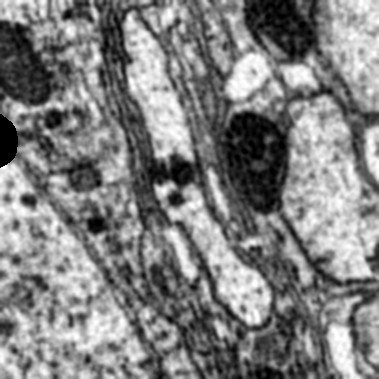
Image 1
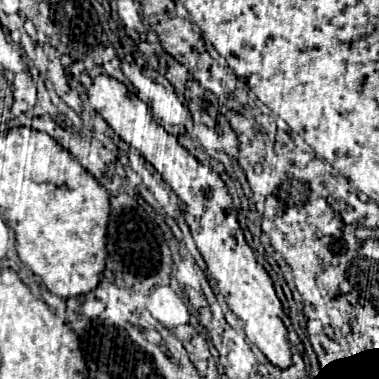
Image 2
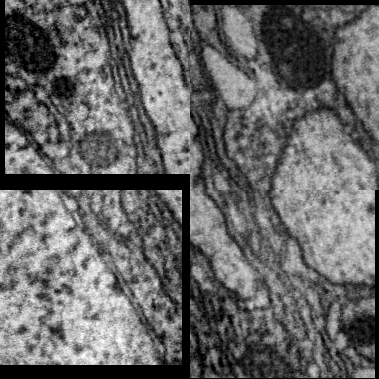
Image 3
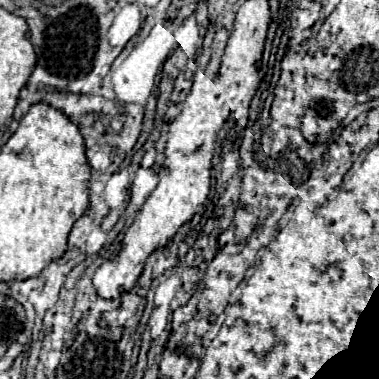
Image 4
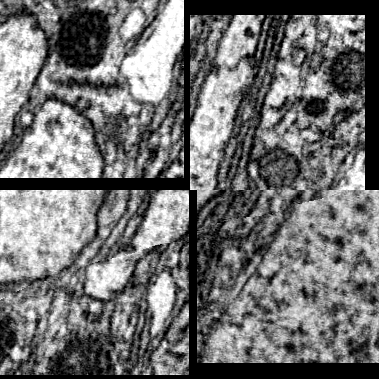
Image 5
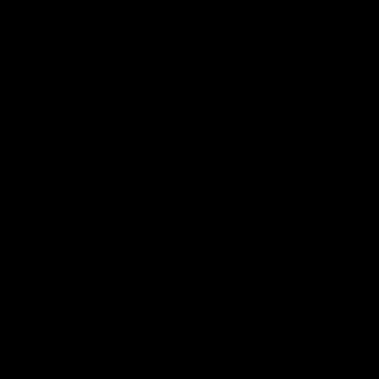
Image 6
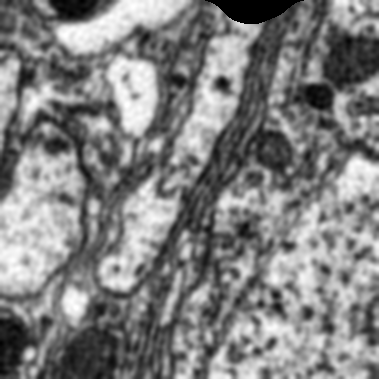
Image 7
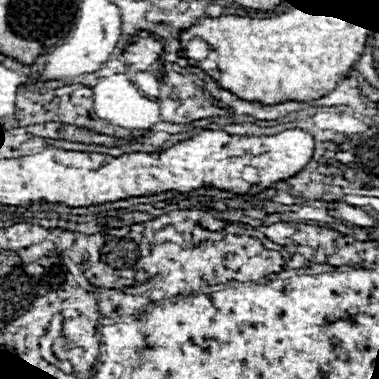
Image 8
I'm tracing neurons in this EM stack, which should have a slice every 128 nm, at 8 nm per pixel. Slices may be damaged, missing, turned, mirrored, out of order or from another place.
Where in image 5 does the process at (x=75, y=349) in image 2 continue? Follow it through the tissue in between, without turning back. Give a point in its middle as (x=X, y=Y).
(x=14, y=50)

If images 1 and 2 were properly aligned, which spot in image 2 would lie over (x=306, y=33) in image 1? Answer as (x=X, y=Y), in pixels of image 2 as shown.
(x=97, y=355)

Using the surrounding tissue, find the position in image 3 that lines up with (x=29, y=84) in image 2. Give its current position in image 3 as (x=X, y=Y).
(x=324, y=320)

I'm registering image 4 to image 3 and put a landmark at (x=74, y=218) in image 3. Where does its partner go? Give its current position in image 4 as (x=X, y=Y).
(x=288, y=224)

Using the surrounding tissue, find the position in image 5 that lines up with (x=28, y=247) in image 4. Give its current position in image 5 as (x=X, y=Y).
(x=48, y=245)

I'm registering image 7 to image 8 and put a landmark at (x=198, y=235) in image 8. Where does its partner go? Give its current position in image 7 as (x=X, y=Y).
(x=228, y=213)

